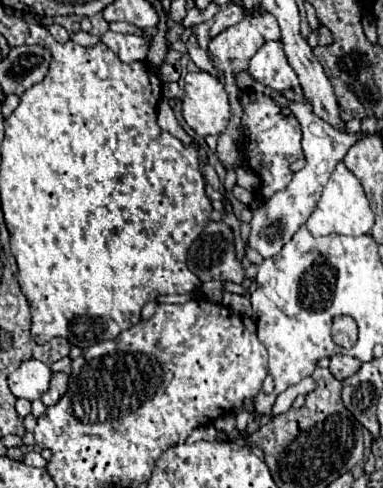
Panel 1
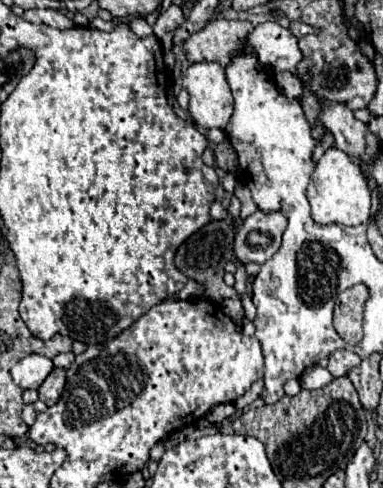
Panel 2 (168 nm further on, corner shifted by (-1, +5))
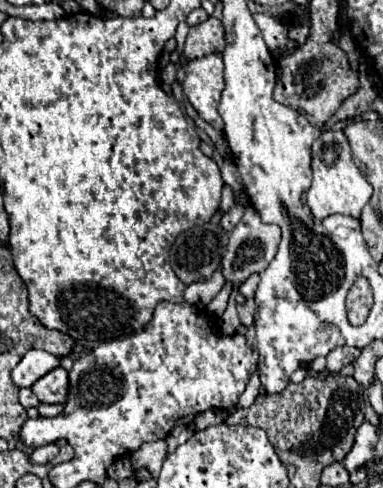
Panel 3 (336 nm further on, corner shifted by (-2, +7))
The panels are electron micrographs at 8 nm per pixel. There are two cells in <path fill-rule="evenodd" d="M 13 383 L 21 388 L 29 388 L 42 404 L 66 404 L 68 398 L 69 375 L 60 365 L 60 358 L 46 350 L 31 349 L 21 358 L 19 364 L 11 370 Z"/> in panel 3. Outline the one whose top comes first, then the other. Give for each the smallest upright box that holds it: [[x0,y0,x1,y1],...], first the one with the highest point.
[[11,349,60,388],[30,365,69,404]]

